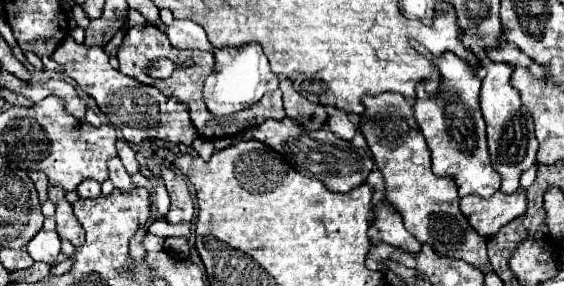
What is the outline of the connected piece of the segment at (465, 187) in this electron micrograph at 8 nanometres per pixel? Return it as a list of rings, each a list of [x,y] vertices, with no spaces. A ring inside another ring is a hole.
[[[454,53],[432,57],[432,63],[440,69],[444,83],[442,93],[428,97],[426,91],[418,87],[414,101],[414,117],[422,135],[426,137],[432,155],[432,171],[438,177],[450,177],[456,183],[460,197],[478,195],[486,199],[500,189],[500,175],[494,171],[488,157],[486,127],[478,105],[480,75],[474,73],[468,63]]]

